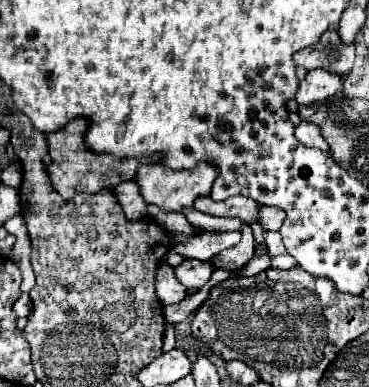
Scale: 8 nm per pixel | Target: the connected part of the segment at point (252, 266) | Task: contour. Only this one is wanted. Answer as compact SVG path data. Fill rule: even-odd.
M269 255L253 257L253 259L251 259L243 269L241 269L239 275L257 275L257 273L269 269L269 267L271 267L271 257L269 257Z

